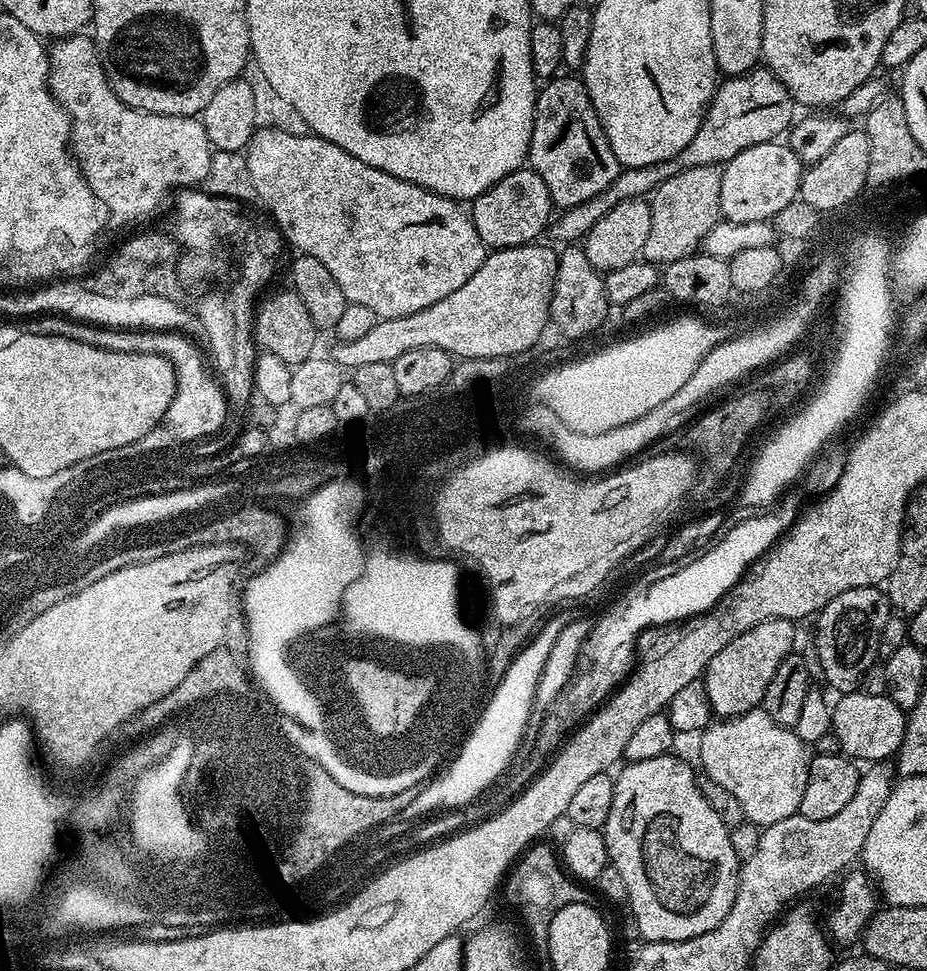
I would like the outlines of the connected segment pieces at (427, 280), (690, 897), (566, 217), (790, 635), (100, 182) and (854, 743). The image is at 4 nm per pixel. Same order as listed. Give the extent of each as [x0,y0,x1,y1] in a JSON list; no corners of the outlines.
[[246,126,486,320],[603,754,741,942],[550,66,794,241],[702,620,796,717],[48,35,214,224],[832,690,906,762]]

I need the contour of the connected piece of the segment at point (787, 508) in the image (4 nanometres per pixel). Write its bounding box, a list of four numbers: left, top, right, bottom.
[572,442,847,712]

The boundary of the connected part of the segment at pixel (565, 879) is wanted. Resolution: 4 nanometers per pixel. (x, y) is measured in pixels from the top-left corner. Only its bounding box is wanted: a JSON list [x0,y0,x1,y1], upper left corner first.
[506,842,590,950]

